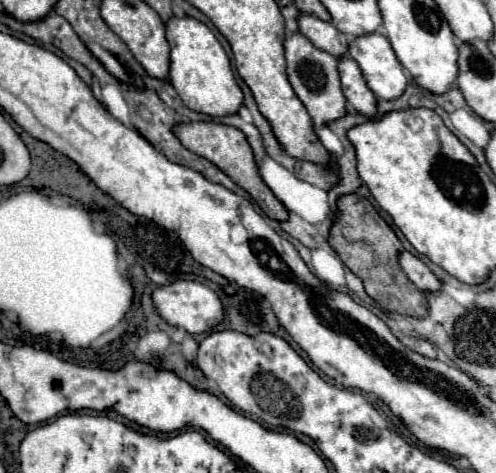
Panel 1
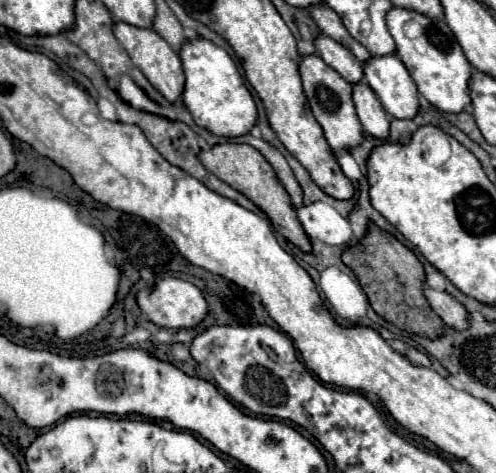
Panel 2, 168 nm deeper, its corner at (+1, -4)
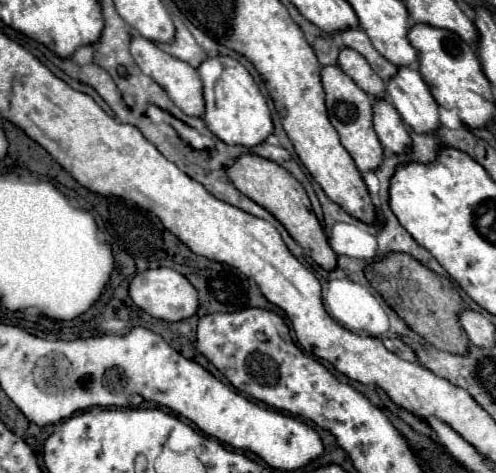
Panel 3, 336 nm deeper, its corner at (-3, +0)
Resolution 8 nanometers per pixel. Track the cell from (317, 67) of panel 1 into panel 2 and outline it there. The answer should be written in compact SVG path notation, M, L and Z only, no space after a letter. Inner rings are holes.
M305 56L301 60L299 72L301 72L301 80L303 80L307 102L309 102L311 110L313 110L315 120L321 124L321 128L325 132L325 138L327 138L329 146L333 148L333 152L341 154L341 152L347 152L349 148L359 146L363 142L363 128L361 128L359 116L355 112L353 100L351 100L353 86L349 82L345 82L319 56Z

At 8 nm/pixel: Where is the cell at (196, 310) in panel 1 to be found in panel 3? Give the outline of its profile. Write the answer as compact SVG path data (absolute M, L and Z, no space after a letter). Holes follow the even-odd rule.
M155 268L155 270L145 270L137 274L129 284L129 296L141 310L165 322L179 322L179 320L191 318L199 308L197 290L183 274L179 274L173 268Z

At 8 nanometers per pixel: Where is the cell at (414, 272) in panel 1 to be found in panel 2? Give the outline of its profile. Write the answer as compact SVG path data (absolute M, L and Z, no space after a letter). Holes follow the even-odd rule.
M425 286L425 296L427 296L431 308L435 310L435 314L441 316L443 322L447 322L449 328L459 330L459 332L469 328L469 312L451 294L447 294L447 292L435 292L433 288Z

